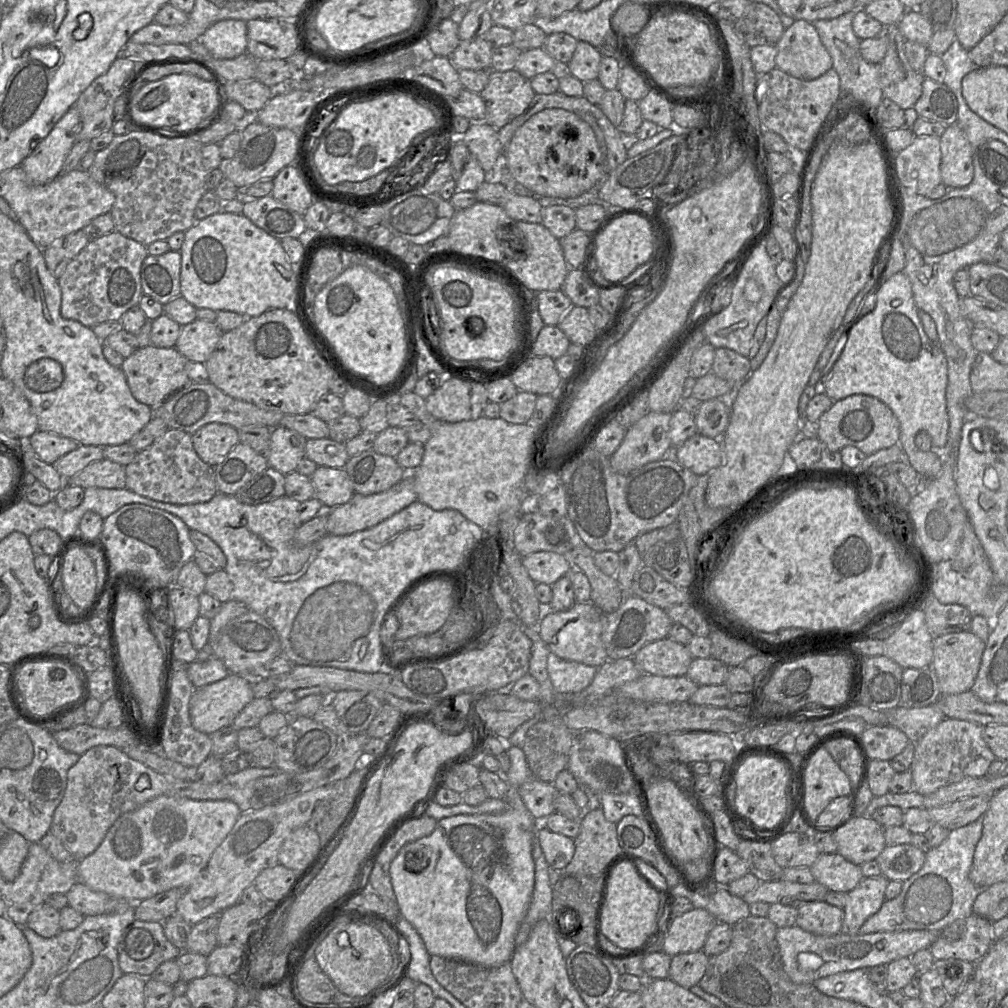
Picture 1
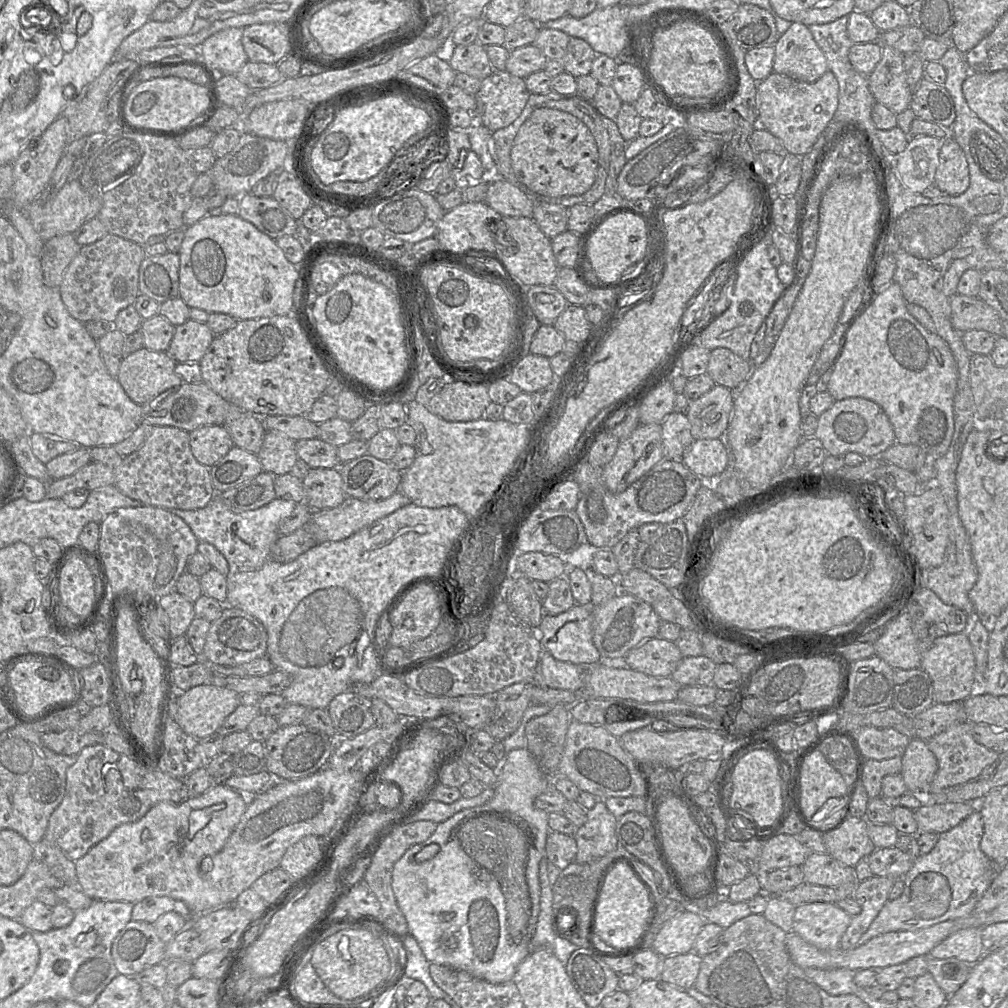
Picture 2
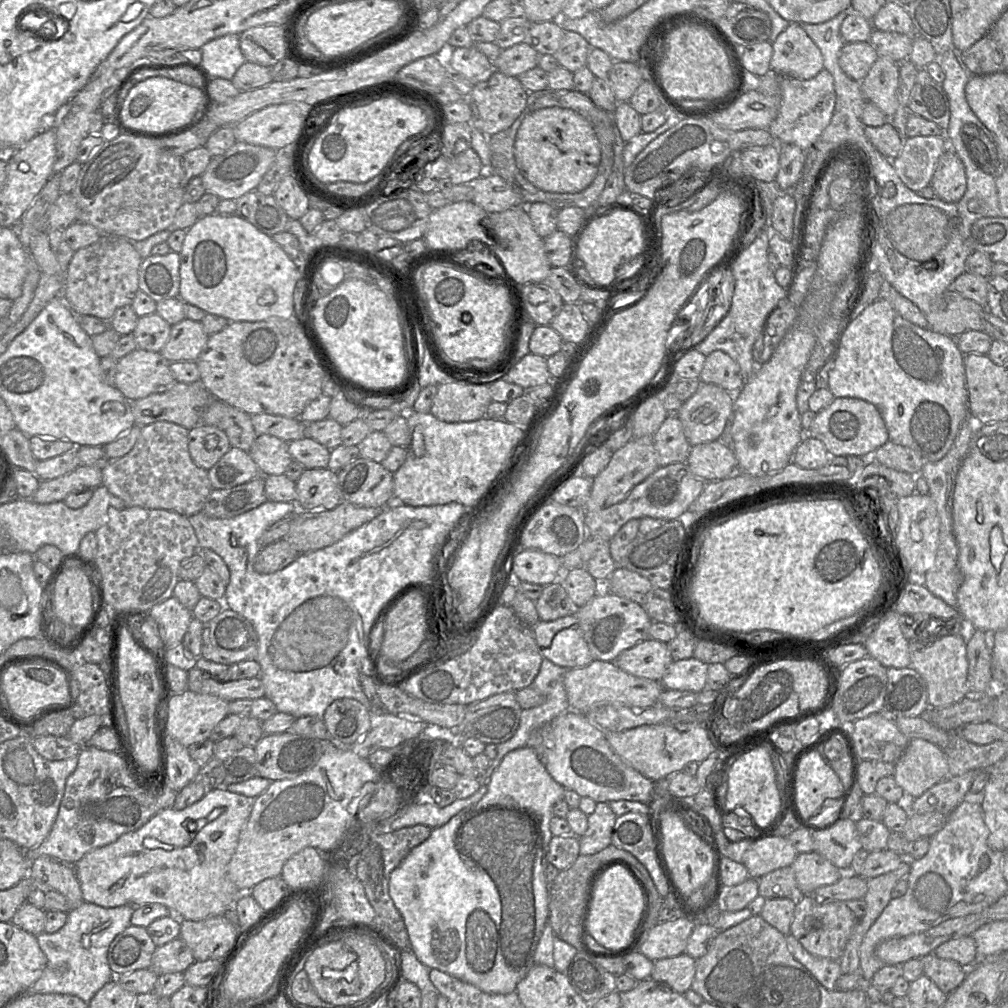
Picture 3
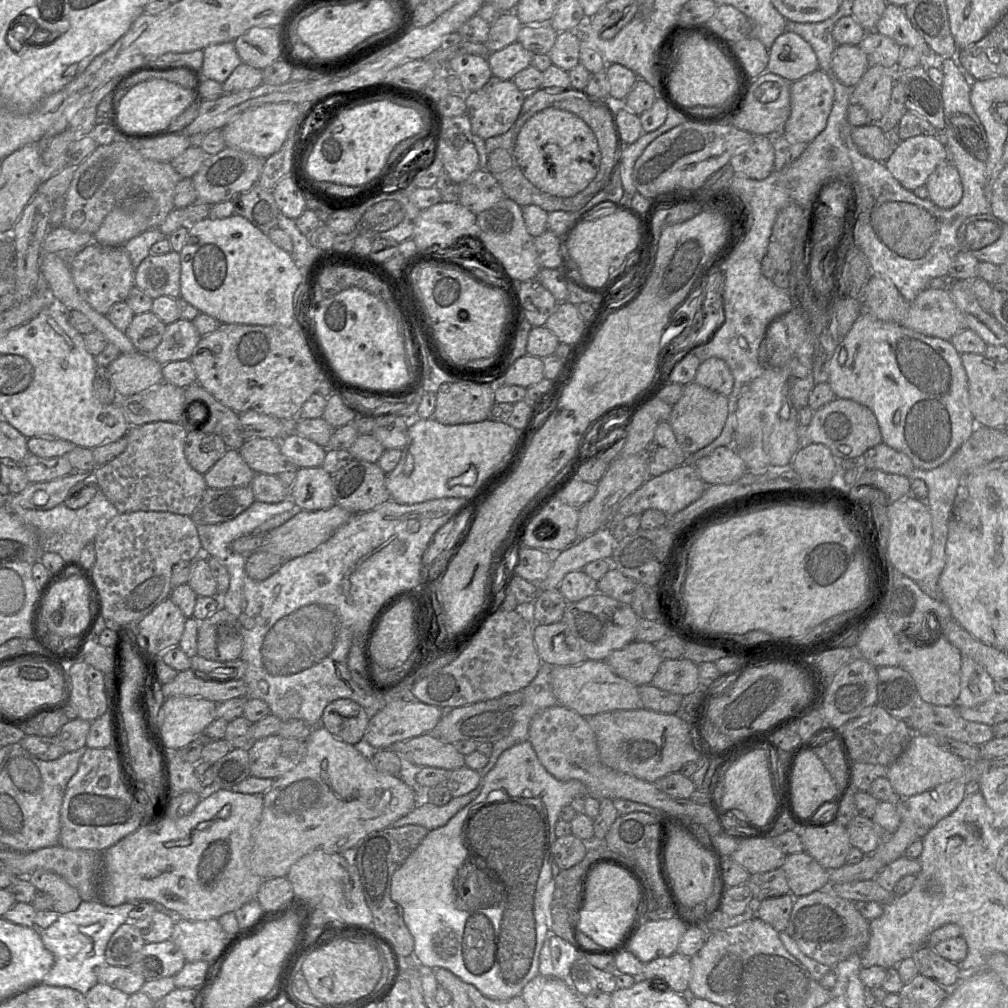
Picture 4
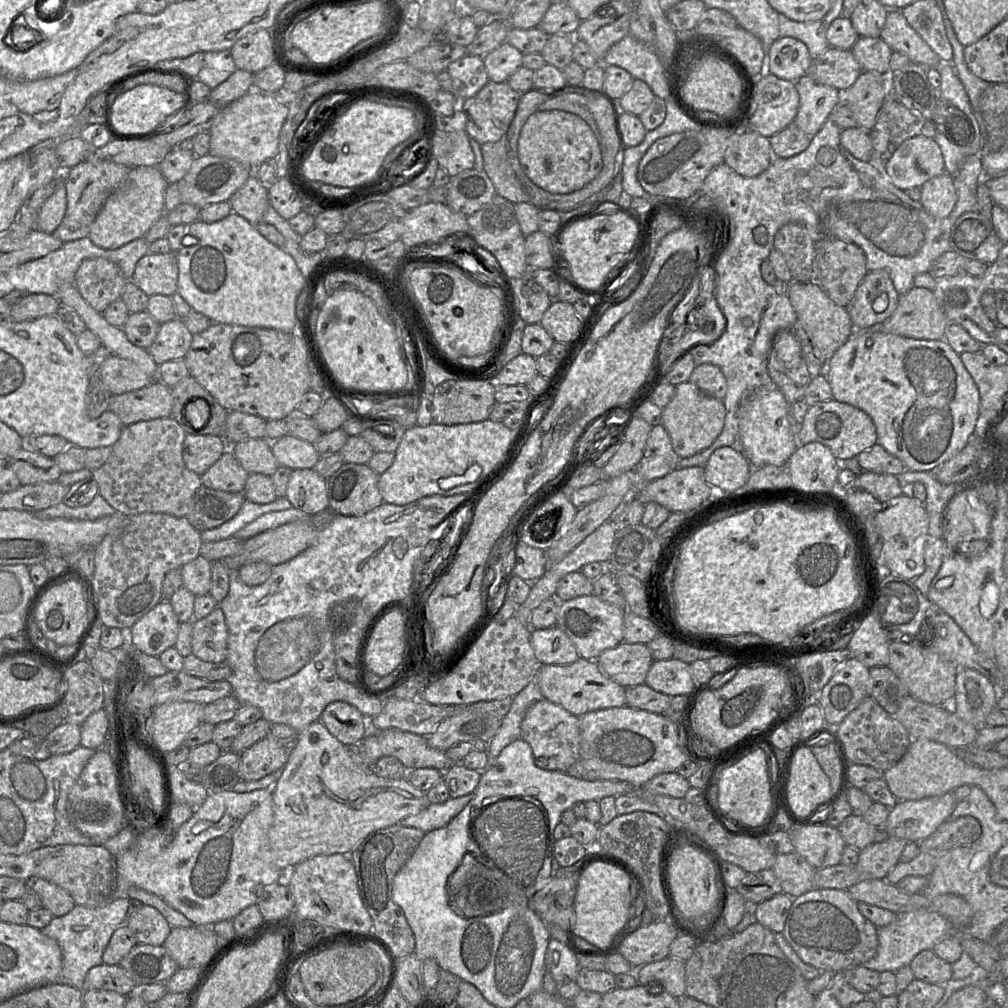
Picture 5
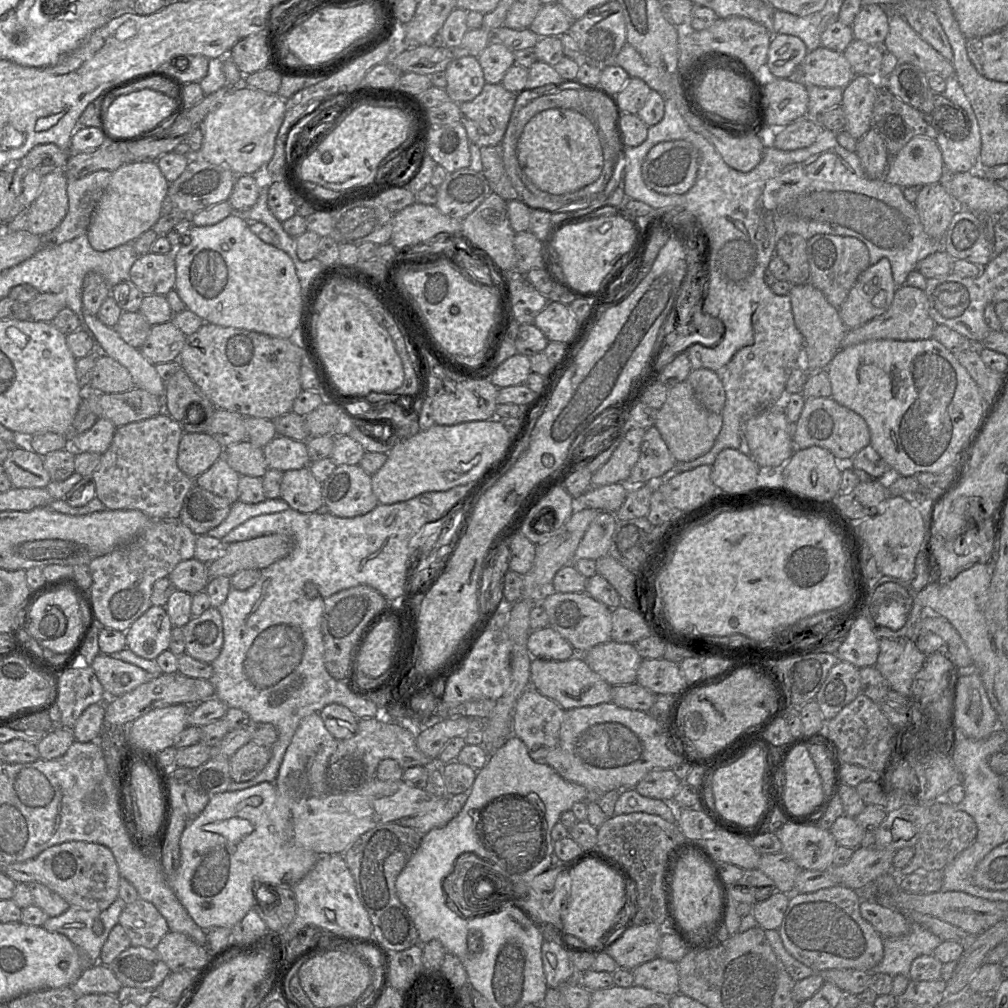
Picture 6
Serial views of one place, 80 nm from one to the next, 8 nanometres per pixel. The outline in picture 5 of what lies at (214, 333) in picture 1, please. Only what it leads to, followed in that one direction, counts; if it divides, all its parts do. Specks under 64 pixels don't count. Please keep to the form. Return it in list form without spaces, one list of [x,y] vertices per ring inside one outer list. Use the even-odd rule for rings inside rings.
[[[174,318],[160,324],[153,344],[147,349],[158,367],[172,359],[184,359],[191,346],[193,334],[181,318]]]

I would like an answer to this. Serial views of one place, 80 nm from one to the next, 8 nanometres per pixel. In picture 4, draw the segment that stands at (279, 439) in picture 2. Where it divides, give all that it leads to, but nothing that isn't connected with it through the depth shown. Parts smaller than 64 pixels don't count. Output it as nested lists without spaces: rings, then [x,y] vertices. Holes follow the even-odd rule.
[[[248,438],[239,452],[255,474],[277,475],[287,462],[279,441],[270,438]]]

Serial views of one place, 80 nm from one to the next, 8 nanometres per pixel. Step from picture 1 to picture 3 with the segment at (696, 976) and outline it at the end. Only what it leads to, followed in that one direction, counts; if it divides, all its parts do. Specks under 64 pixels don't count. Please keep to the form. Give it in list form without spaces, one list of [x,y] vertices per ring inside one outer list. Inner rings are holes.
[[[686,953],[654,961],[651,979],[671,990],[684,994],[691,989],[696,972],[696,960]]]

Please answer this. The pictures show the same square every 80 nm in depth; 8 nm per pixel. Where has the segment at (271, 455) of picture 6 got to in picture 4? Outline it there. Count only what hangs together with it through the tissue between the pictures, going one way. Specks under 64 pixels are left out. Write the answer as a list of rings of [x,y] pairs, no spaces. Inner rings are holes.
[[[295,432],[278,441],[287,461],[294,463],[298,468],[320,467],[325,459],[327,450],[325,447]]]

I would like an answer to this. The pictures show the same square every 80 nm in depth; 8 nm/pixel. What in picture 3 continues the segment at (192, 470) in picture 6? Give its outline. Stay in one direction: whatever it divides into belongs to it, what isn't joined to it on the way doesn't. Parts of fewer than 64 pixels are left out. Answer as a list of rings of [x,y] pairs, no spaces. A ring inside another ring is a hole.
[[[197,425],[188,433],[188,448],[194,463],[209,470],[231,448],[228,436],[212,425]]]

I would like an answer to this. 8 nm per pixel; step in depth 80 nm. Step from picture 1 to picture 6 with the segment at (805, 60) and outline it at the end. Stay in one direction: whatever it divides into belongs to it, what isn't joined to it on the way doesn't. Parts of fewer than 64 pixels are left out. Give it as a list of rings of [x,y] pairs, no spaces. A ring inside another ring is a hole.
[[[774,34],[768,51],[767,66],[778,79],[789,79],[807,55],[805,44],[797,37]]]

